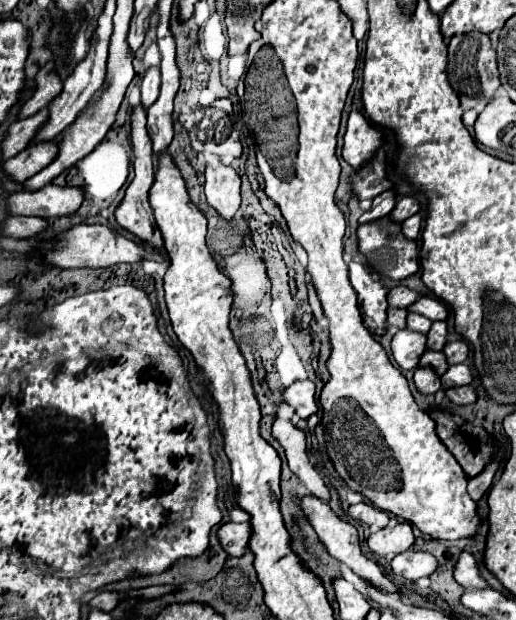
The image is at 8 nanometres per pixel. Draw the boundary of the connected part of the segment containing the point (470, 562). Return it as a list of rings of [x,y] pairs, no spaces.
[[[467,551],[459,553],[457,561],[455,561],[455,569],[453,569],[453,577],[461,587],[467,589],[477,589],[477,587],[487,587],[487,583],[481,579],[475,557]]]

